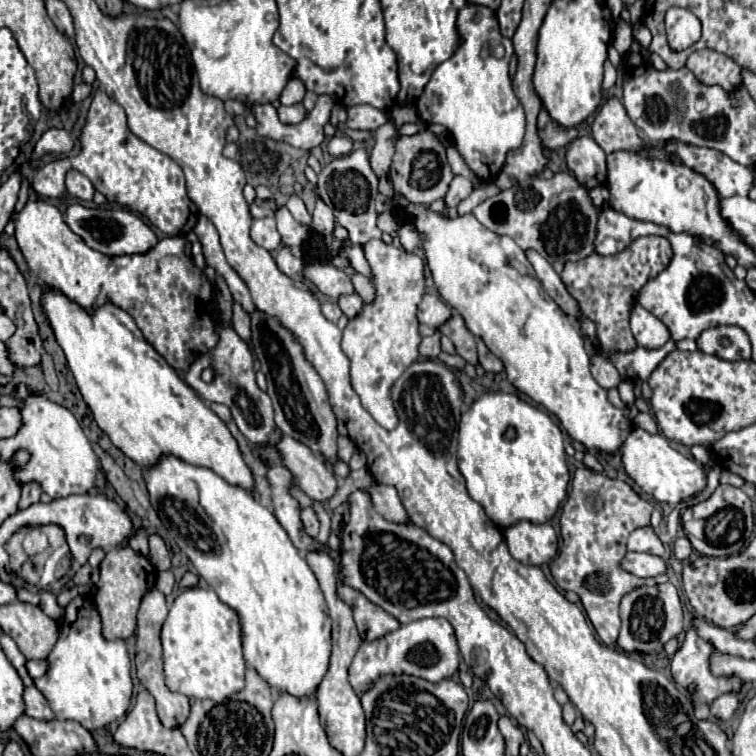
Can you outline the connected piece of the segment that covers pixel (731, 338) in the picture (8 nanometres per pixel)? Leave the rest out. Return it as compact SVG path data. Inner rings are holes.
M714 326L696 340L698 350L724 360L750 360L748 334L738 326Z

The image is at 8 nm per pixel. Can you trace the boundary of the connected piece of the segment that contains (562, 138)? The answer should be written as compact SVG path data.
M542 110L540 116L538 116L538 136L540 136L542 144L548 150L558 150L558 148L564 148L566 144L570 144L572 140L576 140L578 138L578 130L576 128L558 126L550 118L550 114L546 110Z

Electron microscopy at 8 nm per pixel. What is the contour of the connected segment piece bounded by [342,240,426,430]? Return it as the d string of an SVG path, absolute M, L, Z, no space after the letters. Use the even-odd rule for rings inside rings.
M370 240L362 246L366 260L374 274L376 300L364 306L364 310L348 322L342 336L342 350L350 358L352 388L362 400L362 406L374 416L378 424L392 430L398 424L390 400L392 384L402 376L402 372L418 358L418 302L424 296L424 262L412 252L396 246L388 246L382 240Z

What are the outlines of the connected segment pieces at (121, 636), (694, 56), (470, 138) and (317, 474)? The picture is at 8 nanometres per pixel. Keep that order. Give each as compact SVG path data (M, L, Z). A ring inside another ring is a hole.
M130 546L112 548L100 564L98 594L94 598L96 610L102 620L102 636L106 640L128 640L136 630L136 612L142 596L152 588L150 574L156 574L148 558L136 554Z
M698 50L688 56L686 66L702 84L720 84L724 90L732 90L742 84L740 66L726 54L716 50Z
M466 4L458 12L456 26L460 46L452 58L434 70L430 82L424 86L424 92L418 98L418 112L428 124L444 124L454 136L456 148L466 164L480 180L492 182L502 170L506 154L522 144L526 126L524 110L512 90L508 72L508 62L514 54L514 48L512 40L500 34L496 14L488 6ZM490 40L498 40L504 46L506 52L502 58L480 56L484 44Z
M286 436L276 446L282 452L284 466L294 474L294 486L302 488L314 500L328 500L336 494L338 480L328 466L312 454L308 446Z

